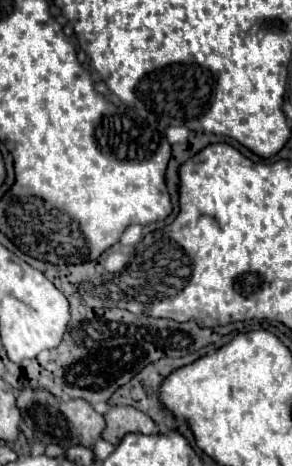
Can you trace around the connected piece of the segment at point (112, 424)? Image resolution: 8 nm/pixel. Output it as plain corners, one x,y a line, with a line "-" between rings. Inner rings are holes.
113,407
109,413
105,413
105,421
107,427
103,431
103,439
113,445
119,445
127,433
161,433
159,427
155,429
155,421
149,415
137,411
135,407

